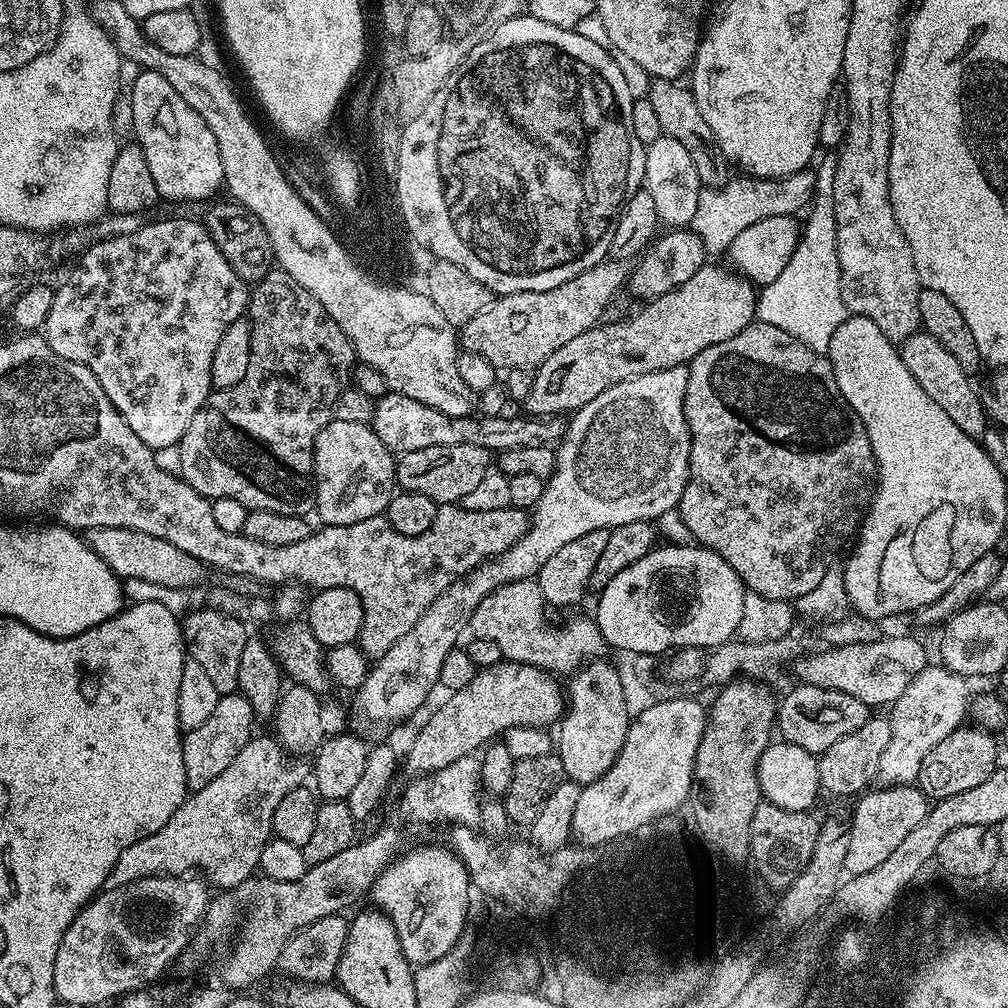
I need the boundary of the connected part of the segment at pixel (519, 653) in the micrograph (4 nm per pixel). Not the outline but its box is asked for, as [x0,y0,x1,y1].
[470,579,606,674]

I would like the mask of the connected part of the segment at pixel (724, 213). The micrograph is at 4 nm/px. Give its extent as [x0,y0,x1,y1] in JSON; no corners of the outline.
[690,178,808,253]

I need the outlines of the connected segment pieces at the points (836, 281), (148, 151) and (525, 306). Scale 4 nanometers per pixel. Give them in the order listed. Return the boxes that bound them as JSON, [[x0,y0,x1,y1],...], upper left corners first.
[[756,158,850,354],[128,70,224,201],[459,258,629,370]]

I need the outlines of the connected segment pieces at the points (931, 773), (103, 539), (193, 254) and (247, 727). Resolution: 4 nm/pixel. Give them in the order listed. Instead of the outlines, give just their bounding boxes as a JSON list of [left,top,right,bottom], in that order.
[[915,726,996,802],[83,528,202,590],[42,216,250,450],[182,691,258,790]]

